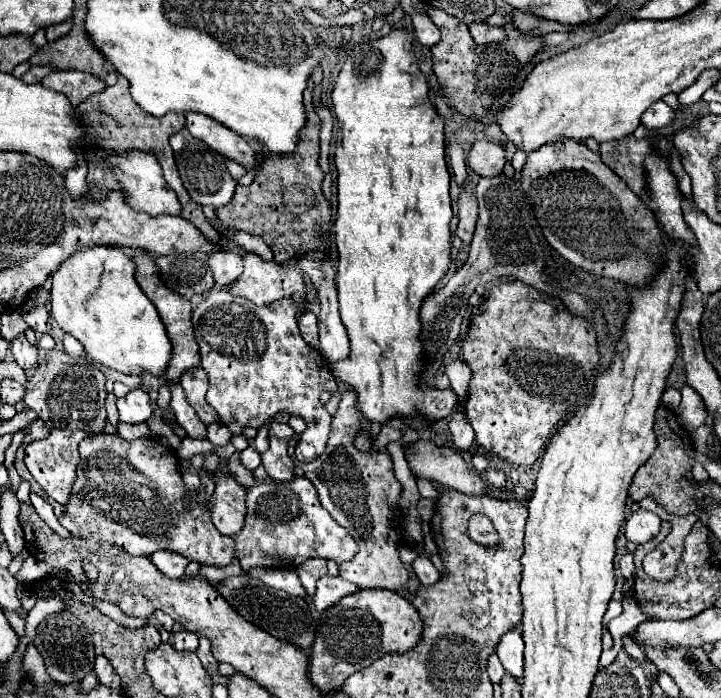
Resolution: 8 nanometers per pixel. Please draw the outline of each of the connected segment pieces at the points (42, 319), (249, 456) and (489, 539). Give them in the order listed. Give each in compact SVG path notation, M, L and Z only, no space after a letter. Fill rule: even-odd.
M37 306L29 312L21 312L21 318L37 332L37 334L49 334L51 324L49 324L49 312L46 306Z
M247 448L247 450L243 450L241 452L241 460L243 460L243 464L249 468L249 470L255 470L259 464L261 464L261 454L255 450L255 448Z
M473 514L469 520L469 538L483 546L497 546L499 536L491 524L491 520L483 514Z

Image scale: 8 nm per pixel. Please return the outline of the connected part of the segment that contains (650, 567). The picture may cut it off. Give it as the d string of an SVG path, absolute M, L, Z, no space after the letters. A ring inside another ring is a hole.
M651 496L643 498L639 502L639 506L645 508L645 510L651 510L655 514L659 514L661 520L669 520L671 526L673 526L671 532L669 532L669 536L667 536L667 540L663 540L663 544L659 544L643 560L643 570L645 570L647 576L651 576L657 582L671 582L675 578L679 560L683 556L683 540L689 534L691 526L697 522L697 516L695 514L673 516L665 508L661 508Z

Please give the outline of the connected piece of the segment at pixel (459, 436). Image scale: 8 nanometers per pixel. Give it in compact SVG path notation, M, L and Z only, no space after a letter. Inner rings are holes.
M461 408L453 412L451 422L449 422L449 432L459 450L469 450L473 446L473 428L467 424L467 418Z

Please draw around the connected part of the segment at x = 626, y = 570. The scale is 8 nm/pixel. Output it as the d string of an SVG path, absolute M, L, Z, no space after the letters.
M627 552L623 558L621 558L621 562L619 562L619 568L621 568L621 574L627 578L627 580L631 580L633 582L633 578L635 578L635 566L633 566L633 552Z

